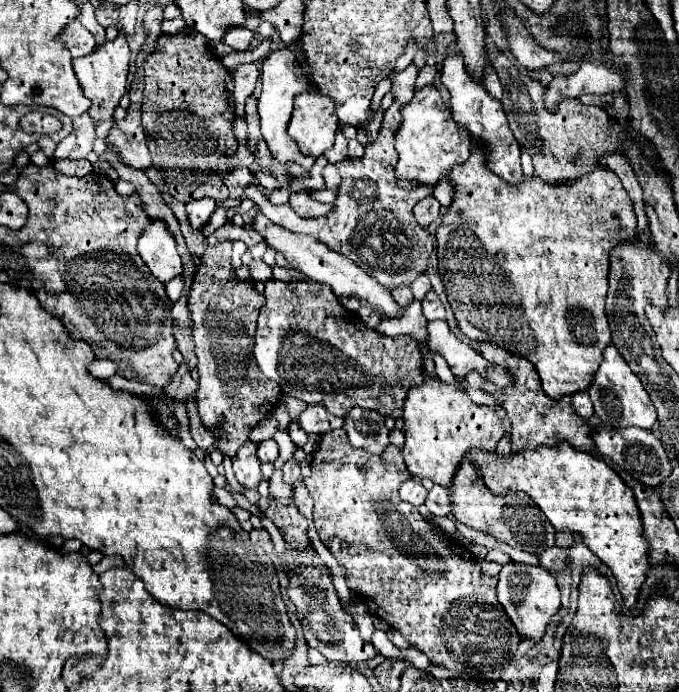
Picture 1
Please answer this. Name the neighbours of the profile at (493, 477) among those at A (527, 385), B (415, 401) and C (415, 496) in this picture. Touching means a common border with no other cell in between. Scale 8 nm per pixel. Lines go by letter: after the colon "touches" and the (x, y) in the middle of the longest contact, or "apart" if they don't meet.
A: touches (557, 445)
B: touches (480, 449)
C: apart

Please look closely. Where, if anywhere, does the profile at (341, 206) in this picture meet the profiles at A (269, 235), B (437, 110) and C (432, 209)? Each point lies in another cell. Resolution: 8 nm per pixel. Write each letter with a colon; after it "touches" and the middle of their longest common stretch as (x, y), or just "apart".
A: touches (327, 246)
B: touches (397, 152)
C: touches (419, 223)

